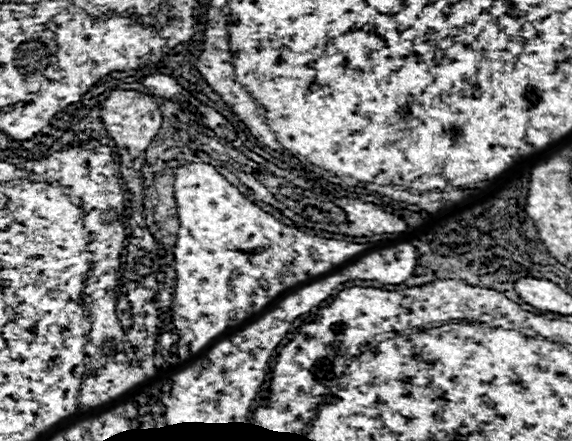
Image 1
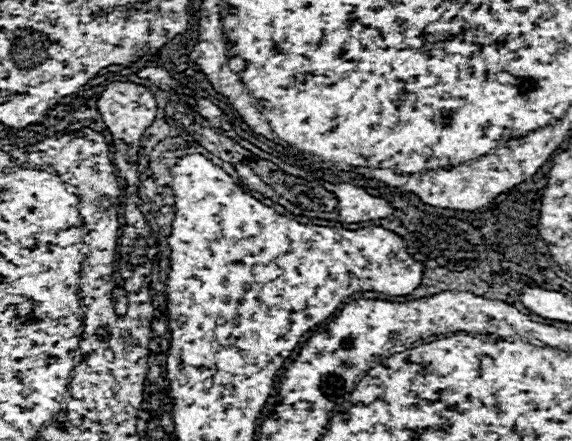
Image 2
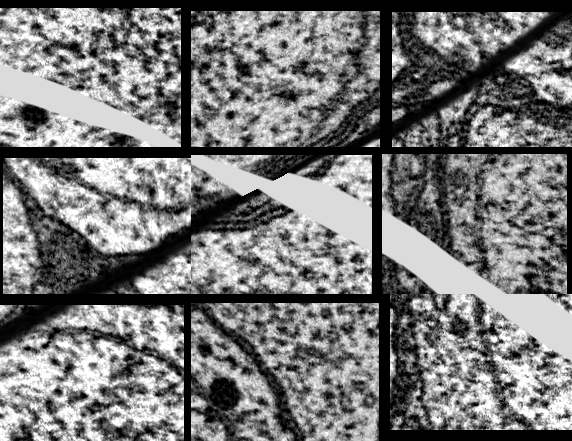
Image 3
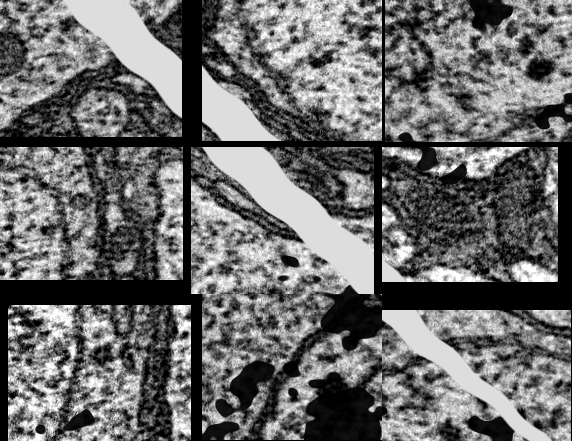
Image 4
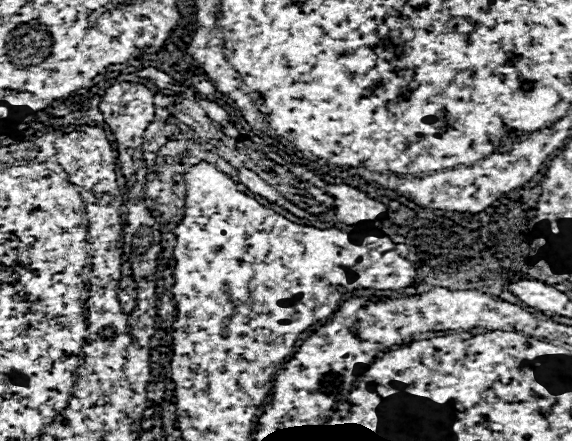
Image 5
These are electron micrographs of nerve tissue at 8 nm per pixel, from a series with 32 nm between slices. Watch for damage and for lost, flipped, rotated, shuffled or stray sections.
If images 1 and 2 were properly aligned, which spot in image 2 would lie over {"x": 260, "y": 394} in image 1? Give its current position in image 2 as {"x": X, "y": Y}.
{"x": 268, "y": 408}

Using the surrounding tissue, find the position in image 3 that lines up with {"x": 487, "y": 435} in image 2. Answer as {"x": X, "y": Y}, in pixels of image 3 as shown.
{"x": 65, "y": 434}

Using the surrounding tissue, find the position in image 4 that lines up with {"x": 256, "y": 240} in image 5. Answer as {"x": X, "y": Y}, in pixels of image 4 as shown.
{"x": 240, "y": 249}

